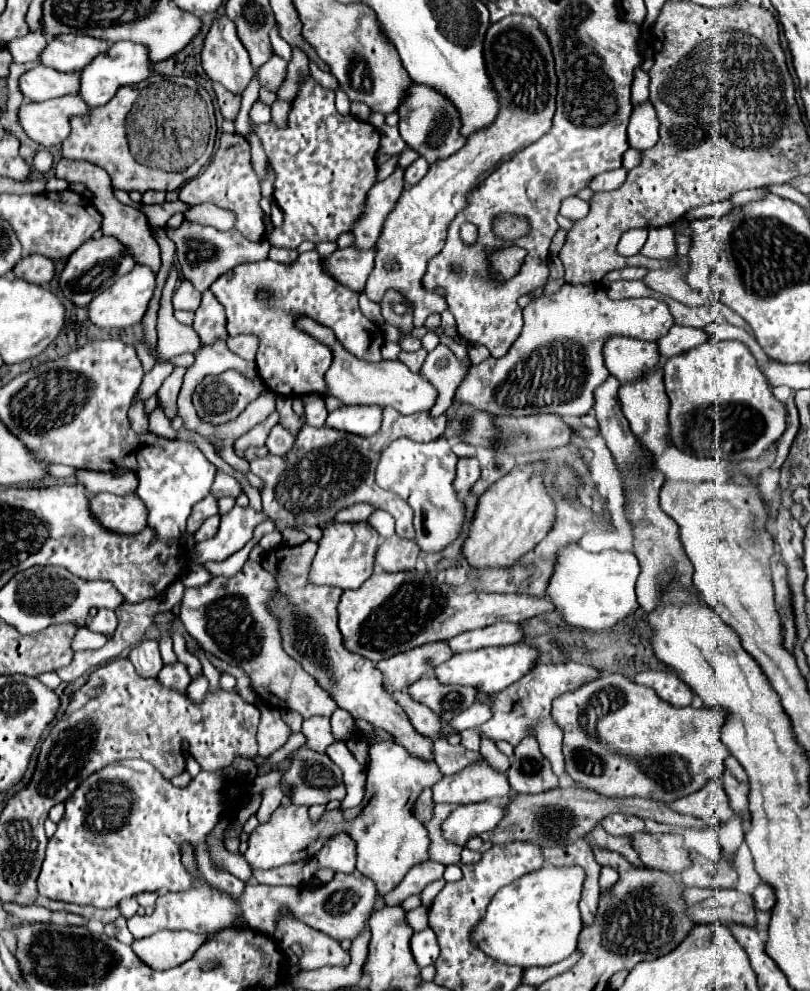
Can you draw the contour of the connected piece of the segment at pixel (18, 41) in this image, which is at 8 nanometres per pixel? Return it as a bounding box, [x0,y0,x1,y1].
[13,32,47,62]

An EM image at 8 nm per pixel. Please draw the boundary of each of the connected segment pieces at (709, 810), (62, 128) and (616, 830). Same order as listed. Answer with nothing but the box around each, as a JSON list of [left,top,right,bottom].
[[671,780,733,822],[19,94,87,148],[601,814,643,836]]

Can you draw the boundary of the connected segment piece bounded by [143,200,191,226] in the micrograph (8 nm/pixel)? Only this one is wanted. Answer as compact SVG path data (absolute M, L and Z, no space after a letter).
M177 200L177 202L163 202L163 204L153 204L153 206L143 206L143 212L145 212L151 226L165 226L167 220L173 214L184 212L190 207L188 204Z

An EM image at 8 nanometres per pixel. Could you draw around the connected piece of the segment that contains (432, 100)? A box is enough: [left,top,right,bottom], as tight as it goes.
[399,84,465,164]

